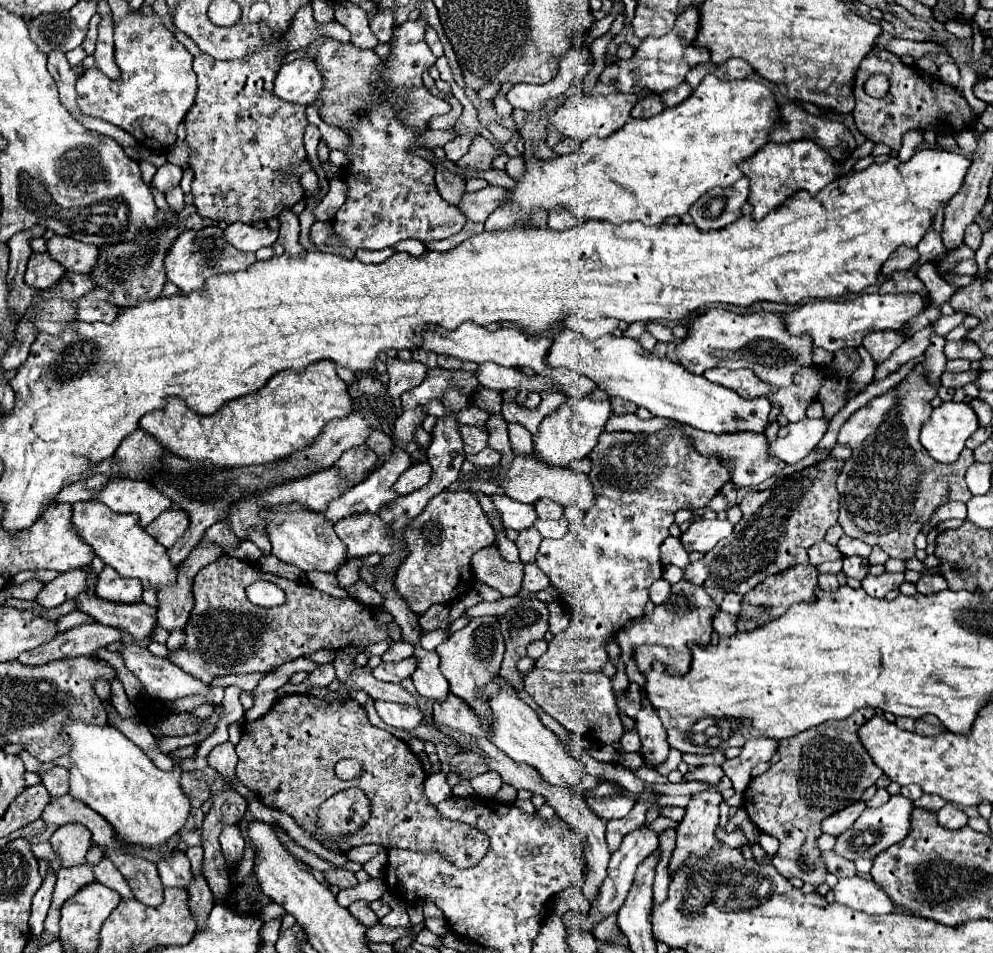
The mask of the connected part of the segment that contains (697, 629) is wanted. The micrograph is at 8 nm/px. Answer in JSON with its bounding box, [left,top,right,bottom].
[615,581,717,689]

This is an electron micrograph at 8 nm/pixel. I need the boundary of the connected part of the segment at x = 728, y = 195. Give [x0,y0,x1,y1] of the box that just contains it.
[689,177,749,231]

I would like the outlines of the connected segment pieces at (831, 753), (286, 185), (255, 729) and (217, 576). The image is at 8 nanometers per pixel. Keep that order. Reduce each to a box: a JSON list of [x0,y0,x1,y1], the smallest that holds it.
[[743,707,883,887],[185,35,307,223],[237,693,489,867],[169,555,387,683]]

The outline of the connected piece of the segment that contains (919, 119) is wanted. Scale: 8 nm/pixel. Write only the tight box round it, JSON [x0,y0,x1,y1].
[855,49,975,151]

